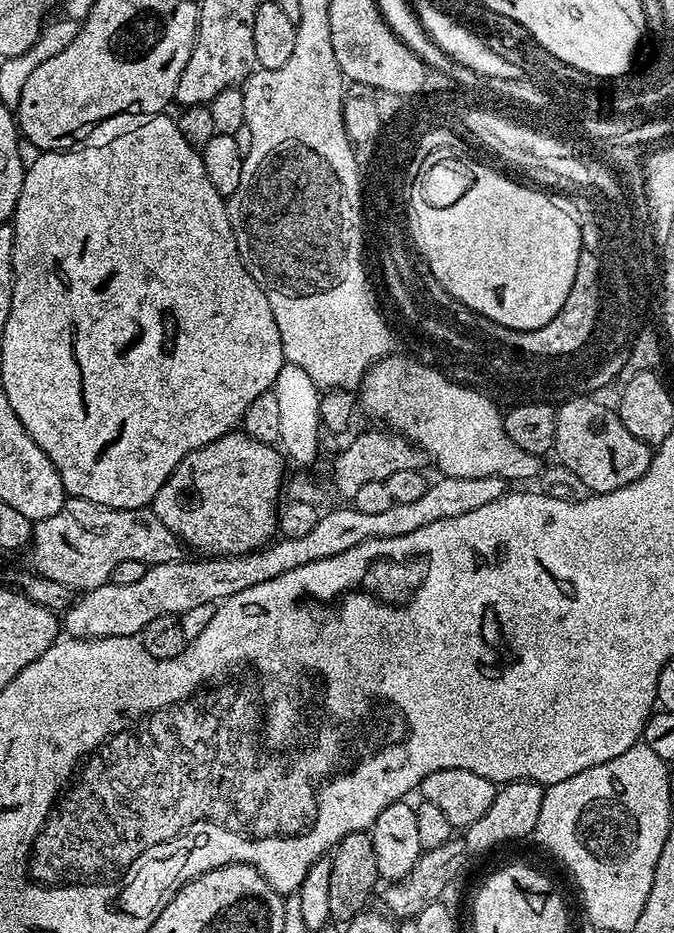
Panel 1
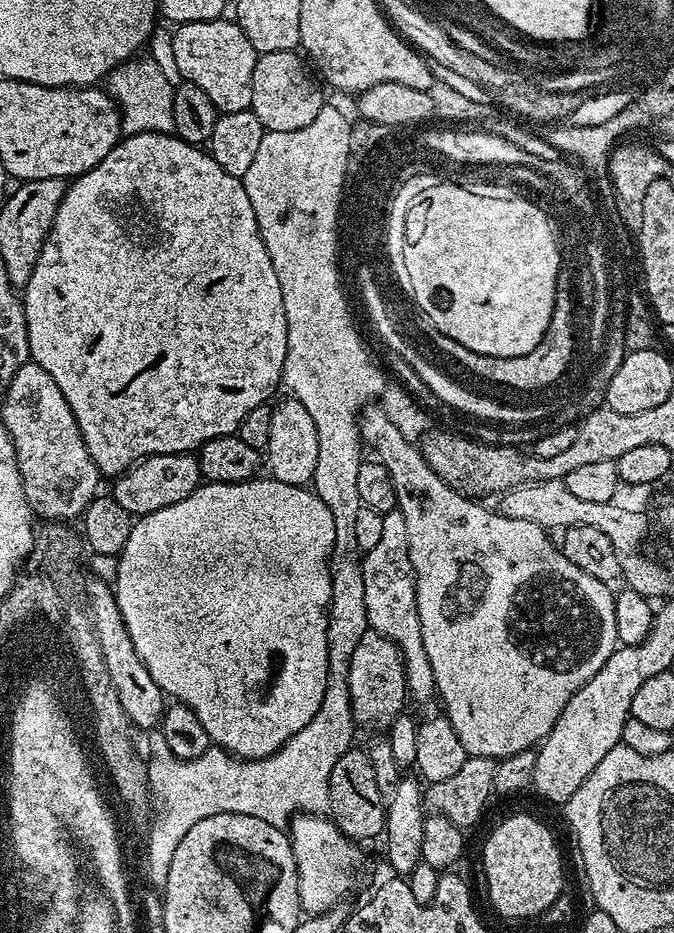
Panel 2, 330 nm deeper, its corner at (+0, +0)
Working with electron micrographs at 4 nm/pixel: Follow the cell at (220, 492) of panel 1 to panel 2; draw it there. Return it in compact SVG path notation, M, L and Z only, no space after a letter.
M193 453L158 454L145 456L123 474L115 477L111 481L110 494L114 502L122 506L122 510L126 510L134 518L139 518L154 510L162 510L162 506L174 506L174 502L182 502L182 498L200 487L201 483L200 462Z

